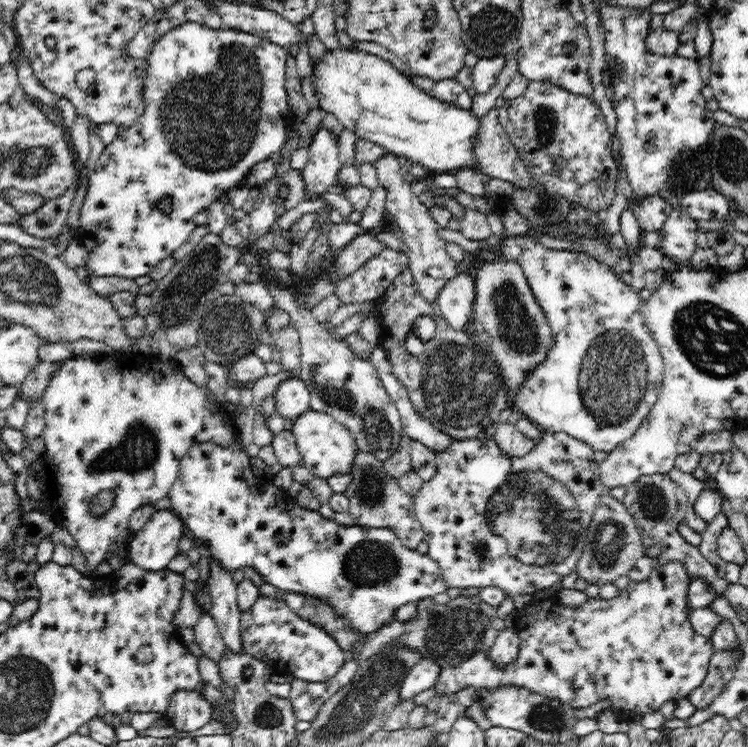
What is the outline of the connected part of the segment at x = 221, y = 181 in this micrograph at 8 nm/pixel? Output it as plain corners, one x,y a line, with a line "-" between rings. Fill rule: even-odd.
184,23
164,34
160,40
154,42
152,55
147,59
147,82
145,83
145,110
134,127
122,129
112,144
105,146
99,156
96,166
88,176
86,196
80,208
78,235
76,243
84,246
88,251
86,270
92,276
120,276
120,278
136,278
147,275
156,264
170,260
172,252
194,232
197,227
192,218
207,209
232,188
239,188
246,182
246,176
258,162
270,158
272,154
280,152
286,146
291,136
295,118
288,108
289,99
286,89
286,63
289,50
278,44
262,39
252,33
219,26
208,28
200,23
-
162,200
172,200
174,209
170,214
160,212

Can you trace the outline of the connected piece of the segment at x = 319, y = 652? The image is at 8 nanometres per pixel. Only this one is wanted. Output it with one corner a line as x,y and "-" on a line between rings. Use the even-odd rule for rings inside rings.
262,595
249,612
242,614
240,630
244,652
264,662
272,672
291,675
294,679
305,682
326,682
336,676
340,666
348,660
346,652
338,646
334,638
321,628
300,619
282,599
272,600

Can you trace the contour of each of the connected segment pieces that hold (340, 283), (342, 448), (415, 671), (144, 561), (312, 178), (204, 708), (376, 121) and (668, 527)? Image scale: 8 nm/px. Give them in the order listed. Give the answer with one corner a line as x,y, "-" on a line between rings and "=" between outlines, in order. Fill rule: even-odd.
387,247
356,271
338,280
333,294
342,304
376,302
392,281
407,269
406,255
=
308,409
301,412
292,422
294,435
301,462
315,477
327,479
329,476
349,472
353,456
359,449
351,432
334,417
325,412
=
420,660
410,668
410,672
404,676
402,686
398,690
399,702
411,700
416,694
433,688
438,678
440,667
431,660
=
156,509
140,532
132,535
127,541
128,553
133,564
148,571
167,569
168,564
178,555
178,542
187,534
180,516
172,510
=
322,123
312,134
310,144
306,146
309,159
300,175
306,189
315,196
325,193
328,186
335,184
337,172
342,166
338,141
339,136
=
197,690
176,691
164,714
176,731
191,731
211,721
211,704
=
340,48
335,52
327,51
321,62
314,66
312,80
312,85
319,91
320,109
334,114
342,127
350,129
358,138
378,144
397,156
404,156
409,163
419,164
431,172
477,170
474,148
479,142
481,118
471,109
459,108
452,102
443,102
431,96
382,58
348,48
=
666,473
639,476
636,482
626,487
621,503
626,507
638,532
640,532
641,542
645,549
650,549
652,546
660,546
660,554
658,556
644,555
639,558
634,568
627,574
630,582
647,582
649,577
661,567
669,563
678,563
686,569
686,575
688,575
690,582
702,579
710,587
710,591
712,591
714,596
718,598
724,595
729,583
720,578
716,573
716,569
700,555
698,548
687,544
686,540
676,530
678,522
686,518
688,508
690,508
688,496
682,487
672,481

